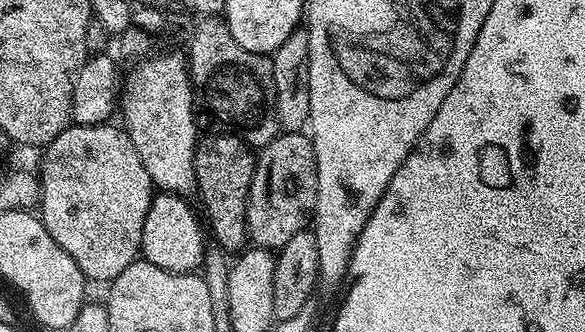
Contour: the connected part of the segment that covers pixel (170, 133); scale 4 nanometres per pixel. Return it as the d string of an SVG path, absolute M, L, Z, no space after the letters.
M169 51L167 55L159 55L157 57L152 56L142 60L138 65L140 65L137 71L133 72L128 81L123 85L123 90L121 93L121 117L123 113L124 128L127 130L128 135L133 140L133 145L137 150L138 155L141 158L141 163L144 163L145 169L150 175L152 184L162 192L177 193L180 195L190 194L189 191L194 192L196 190L195 184L195 146L199 143L199 134L197 135L197 127L195 125L195 100L194 100L194 89L191 86L190 70L186 63L186 58L182 54L171 53L175 51Z

